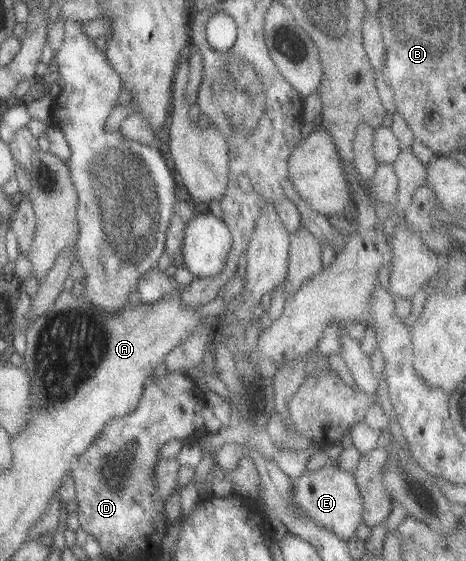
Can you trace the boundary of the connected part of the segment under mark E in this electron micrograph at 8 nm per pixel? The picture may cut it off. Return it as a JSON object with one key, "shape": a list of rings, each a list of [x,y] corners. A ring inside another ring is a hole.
{"shape":[[[329,464],[312,471],[305,470],[290,481],[290,493],[290,501],[302,517],[346,543],[354,537],[355,527],[361,521],[362,501],[352,472]]]}

